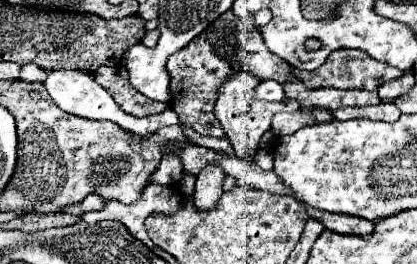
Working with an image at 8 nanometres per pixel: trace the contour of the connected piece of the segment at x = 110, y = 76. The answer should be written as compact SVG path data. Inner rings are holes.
M123 65L115 67L99 67L95 73L95 81L115 99L115 103L133 117L147 117L163 111L167 103L153 101L145 95L141 95L135 87L129 83L129 73Z

